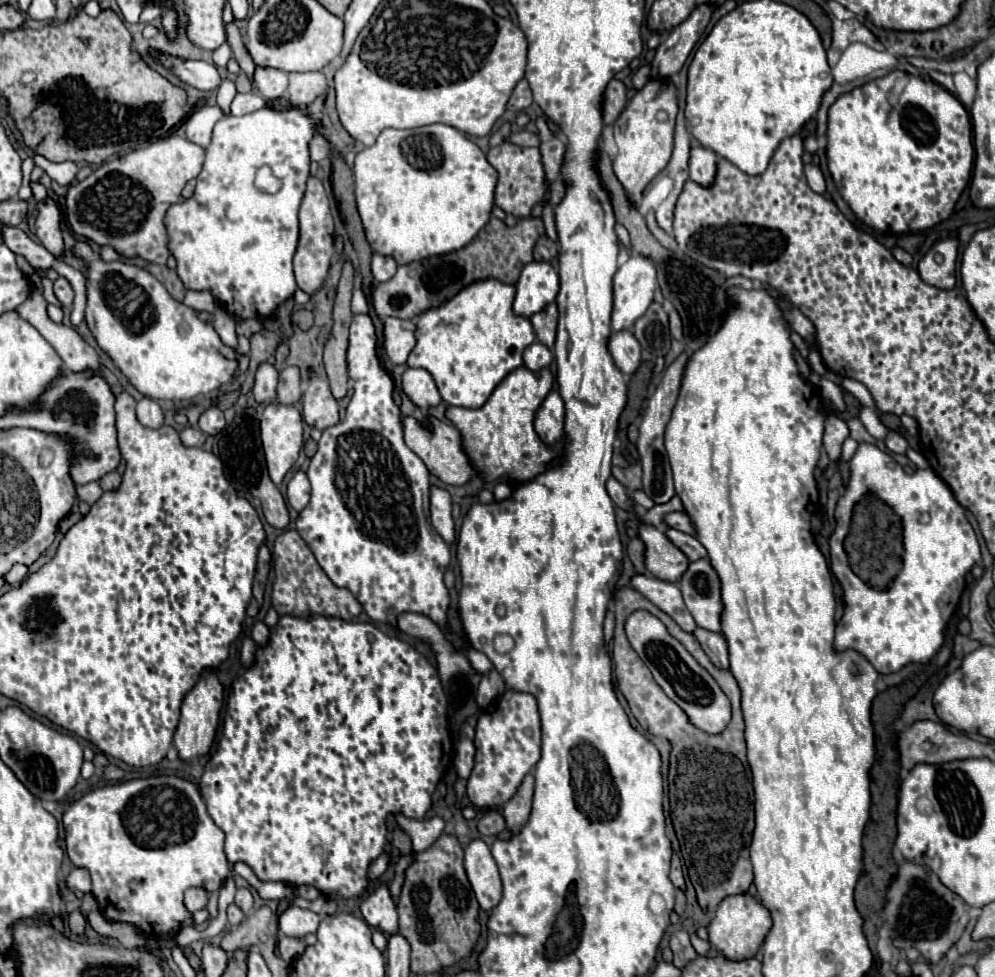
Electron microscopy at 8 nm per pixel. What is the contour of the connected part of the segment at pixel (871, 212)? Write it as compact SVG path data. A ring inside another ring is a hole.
M892 71L838 97L828 111L826 147L828 169L850 209L868 227L894 235L924 231L948 219L970 181L974 165L972 125L966 107L942 85L914 75L908 77L904 89L892 99L896 81L902 77L902 71Z

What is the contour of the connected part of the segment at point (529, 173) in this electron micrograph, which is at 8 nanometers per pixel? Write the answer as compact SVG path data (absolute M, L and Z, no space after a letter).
M504 141L498 147L492 147L488 151L488 161L490 165L498 171L498 185L496 185L496 205L522 219L522 217L530 217L532 207L540 203L540 199L544 199L548 183L546 183L546 171L540 159L540 151L536 147L518 147L510 141Z

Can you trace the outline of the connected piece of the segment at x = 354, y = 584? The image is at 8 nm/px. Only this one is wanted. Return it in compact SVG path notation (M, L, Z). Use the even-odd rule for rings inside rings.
M360 313L360 315L354 315L352 319L352 325L350 325L350 347L348 347L348 373L350 373L350 379L354 381L354 395L348 403L348 409L346 409L346 419L338 425L332 425L328 429L322 431L322 437L318 441L318 451L316 455L310 459L310 465L308 465L308 479L312 483L312 497L310 497L310 503L306 505L306 509L300 511L298 519L296 519L296 529L300 533L300 537L308 543L308 547L312 549L318 565L324 569L324 573L330 577L330 581L338 587L346 587L352 591L352 595L358 599L358 603L364 607L364 611L368 613L368 617L372 621L382 621L382 623L388 623L392 627L398 627L394 625L394 617L398 617L398 613L422 613L426 617L430 617L436 625L440 625L444 631L448 631L448 623L446 623L446 613L448 613L448 605L450 605L450 595L448 595L448 589L444 585L444 571L450 563L450 551L448 551L448 545L444 543L444 539L432 529L430 525L430 473L426 469L426 465L422 463L422 459L410 451L404 443L404 433L402 433L402 413L398 409L398 405L394 403L394 383L390 379L390 375L386 373L386 369L382 367L380 363L380 357L378 357L378 351L376 351L376 327L370 319L368 313Z

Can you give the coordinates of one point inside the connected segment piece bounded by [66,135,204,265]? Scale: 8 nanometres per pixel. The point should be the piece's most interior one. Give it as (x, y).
(122, 204)

